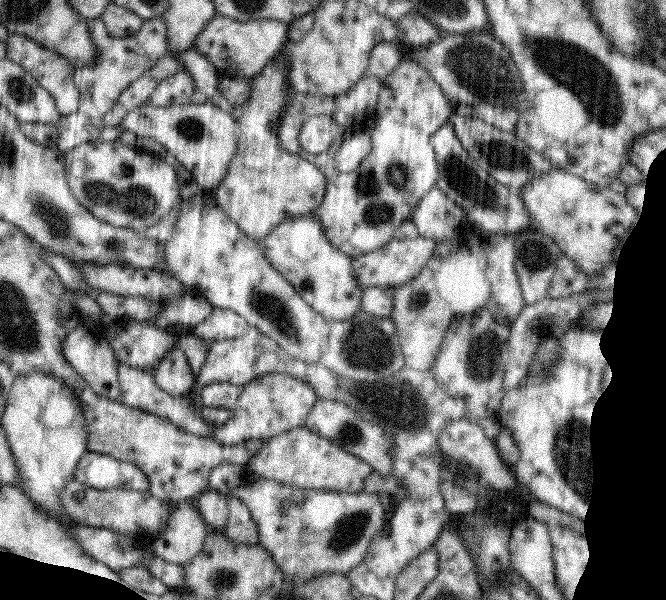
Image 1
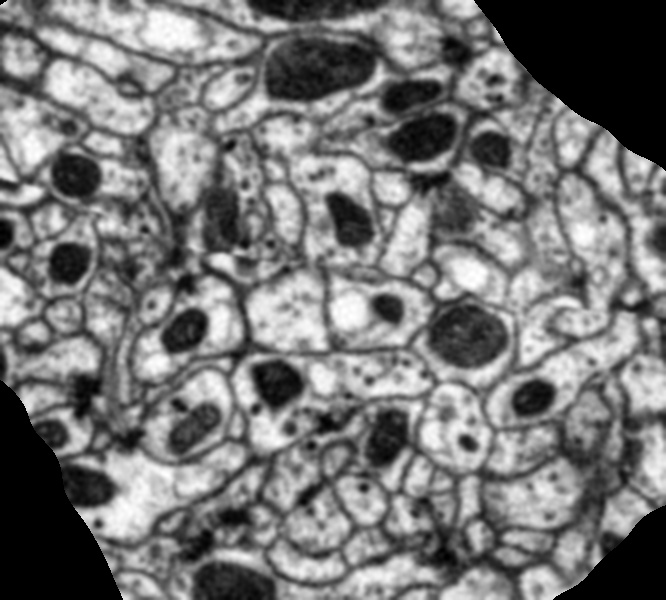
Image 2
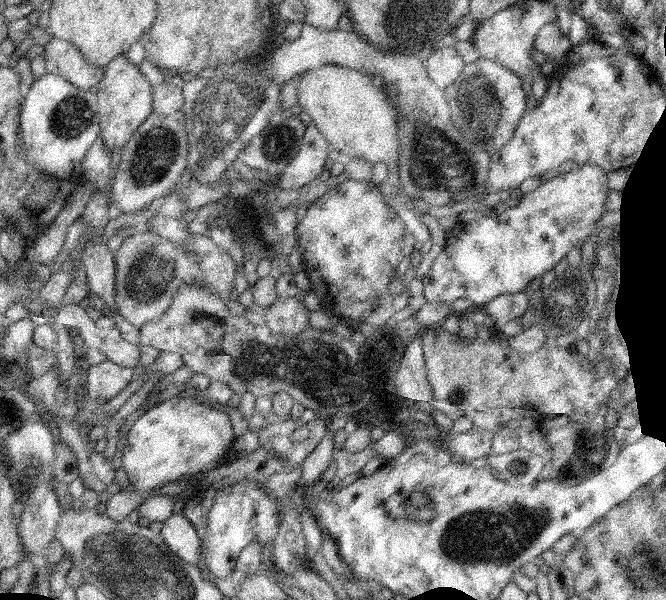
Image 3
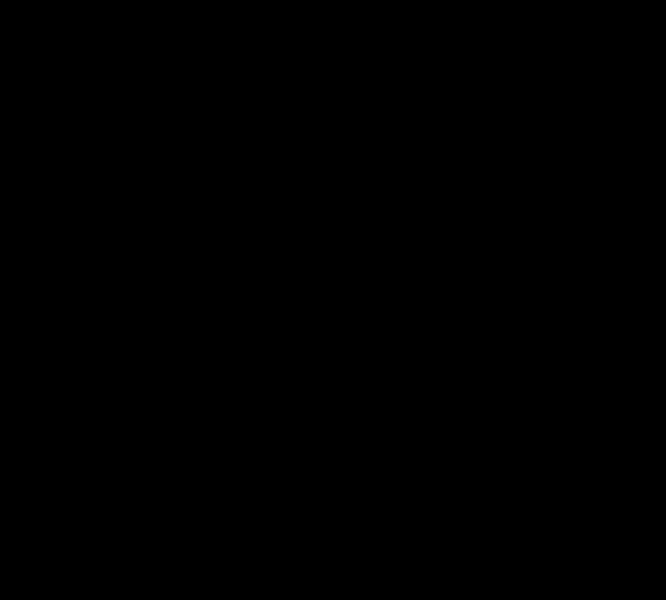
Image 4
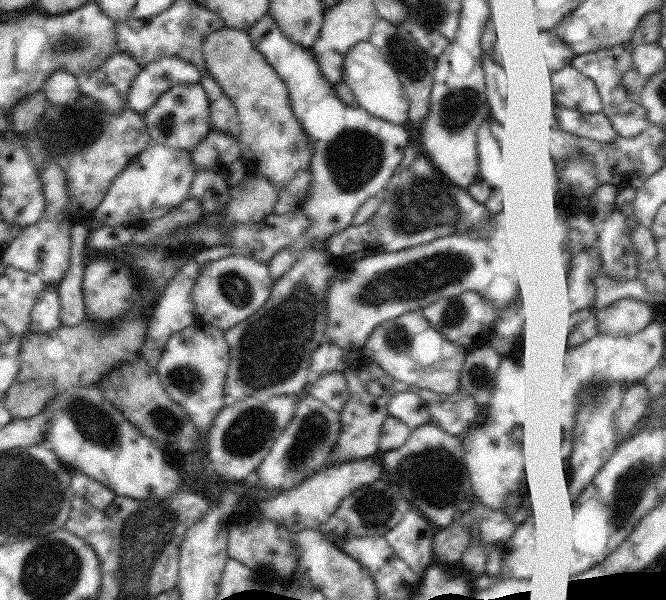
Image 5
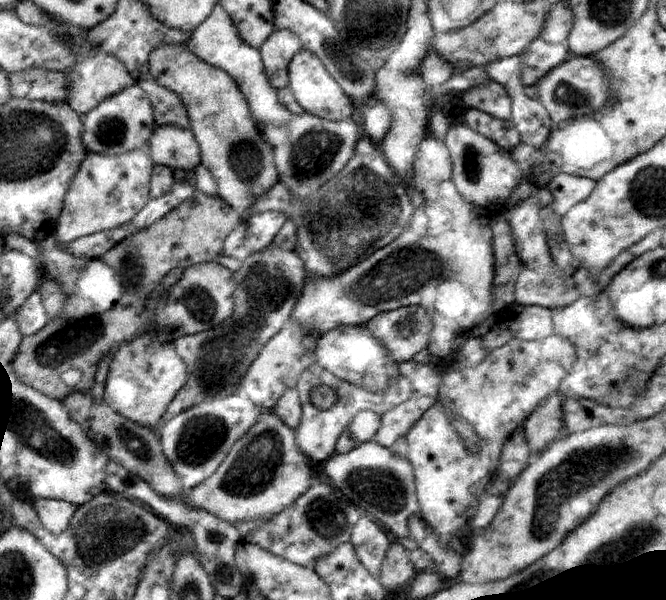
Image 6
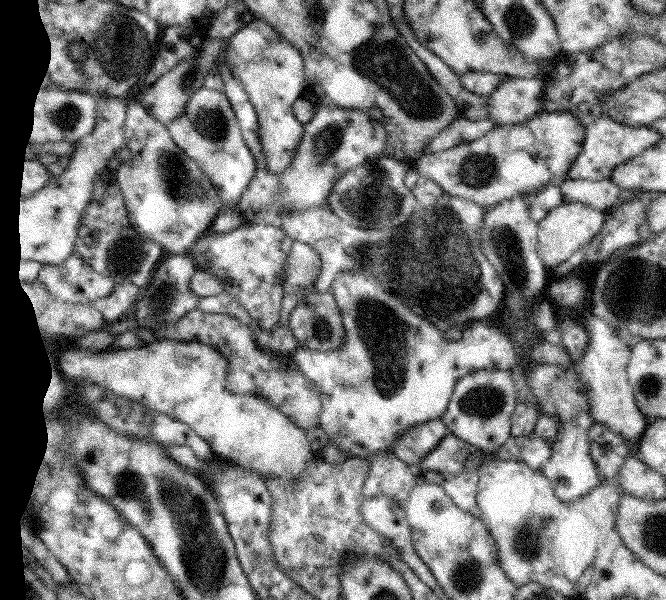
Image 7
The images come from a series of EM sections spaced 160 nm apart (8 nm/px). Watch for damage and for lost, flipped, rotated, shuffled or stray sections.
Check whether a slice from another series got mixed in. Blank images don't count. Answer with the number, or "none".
3

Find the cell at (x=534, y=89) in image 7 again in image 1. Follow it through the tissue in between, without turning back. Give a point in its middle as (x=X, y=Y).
(x=173, y=374)

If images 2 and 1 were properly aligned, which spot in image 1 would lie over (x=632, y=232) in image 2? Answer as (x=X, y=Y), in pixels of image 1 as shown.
(x=561, y=430)

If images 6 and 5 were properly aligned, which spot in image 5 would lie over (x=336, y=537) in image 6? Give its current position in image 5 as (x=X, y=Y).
(x=377, y=529)

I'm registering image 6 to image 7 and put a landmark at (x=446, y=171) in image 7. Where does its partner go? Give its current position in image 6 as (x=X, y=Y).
(x=246, y=202)

